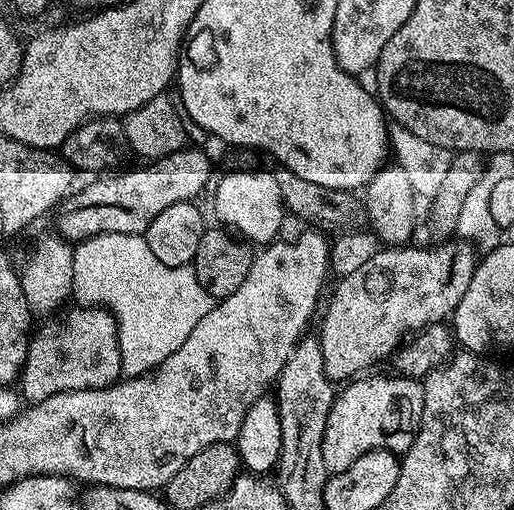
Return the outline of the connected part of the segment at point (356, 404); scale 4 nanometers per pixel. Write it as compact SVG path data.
M398 373L391 375L375 375L372 379L359 377L348 382L347 387L335 396L335 404L331 406L329 421L325 425L325 437L321 441L321 453L325 453L325 465L328 472L334 473L349 469L357 457L370 451L392 451L402 456L413 445L415 435L419 432L423 416L423 385L418 379L409 379Z

